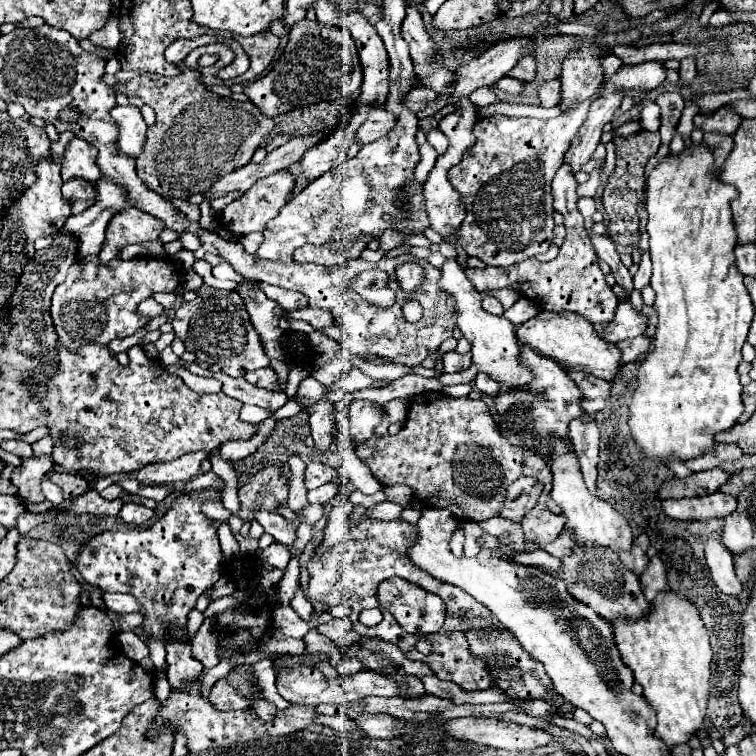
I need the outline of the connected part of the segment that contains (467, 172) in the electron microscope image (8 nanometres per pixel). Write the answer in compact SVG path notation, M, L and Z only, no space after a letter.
M593 99L579 103L573 111L561 113L557 119L529 119L529 117L505 117L493 115L489 119L477 121L473 133L477 143L467 151L463 161L449 171L451 185L459 191L461 201L467 207L467 217L461 223L461 247L469 257L481 259L485 265L513 265L517 261L545 253L553 239L553 197L551 181L563 163L563 155L571 145L577 129L587 117Z

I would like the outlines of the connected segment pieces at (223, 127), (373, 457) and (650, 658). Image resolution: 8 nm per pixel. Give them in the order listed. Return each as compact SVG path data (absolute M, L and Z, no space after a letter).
M199 35L195 39L177 39L165 51L165 59L181 69L177 77L163 77L157 73L137 75L124 85L113 87L116 93L139 95L155 111L157 123L147 129L143 153L137 157L137 171L143 183L165 199L189 199L193 193L205 193L231 165L231 171L247 165L255 149L265 143L273 129L273 119L259 113L259 109L245 101L215 95L205 89L198 79L200 72L188 68L183 59L201 45L217 42L213 35Z
M423 393L409 401L409 415L403 425L403 429L397 435L383 435L373 437L369 443L363 443L355 449L357 457L371 469L375 479L387 487L387 485L411 485L413 497L421 501L423 505L431 505L435 509L447 509L461 521L483 521L489 517L499 515L499 507L505 501L507 483L513 483L521 475L531 475L539 479L545 485L543 495L539 497L539 505L523 519L525 537L535 543L547 543L559 537L559 533L565 527L565 517L555 515L547 509L547 497L551 491L551 471L545 465L543 457L525 449L511 445L497 429L497 423L493 421L493 415L485 401L473 401L469 397L451 397L447 393Z
M669 591L657 595L647 617L637 621L619 619L611 627L621 661L633 671L635 683L643 687L645 701L657 711L655 735L669 747L685 743L703 725L710 695L713 653L697 607L685 595Z

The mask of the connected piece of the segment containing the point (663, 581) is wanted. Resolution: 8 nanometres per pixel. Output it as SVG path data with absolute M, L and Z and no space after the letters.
M651 557L649 567L639 575L639 581L641 581L643 595L649 601L653 601L657 593L669 591L667 575L665 575L665 565L663 565L663 561L659 557Z

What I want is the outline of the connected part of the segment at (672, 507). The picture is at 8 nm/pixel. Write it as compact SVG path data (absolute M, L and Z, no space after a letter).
M721 491L715 495L693 497L693 499L665 499L661 501L665 515L681 521L693 519L711 519L711 517L727 517L737 509L737 501Z

